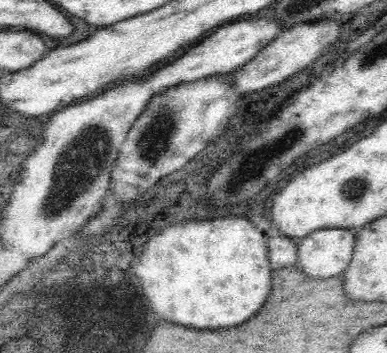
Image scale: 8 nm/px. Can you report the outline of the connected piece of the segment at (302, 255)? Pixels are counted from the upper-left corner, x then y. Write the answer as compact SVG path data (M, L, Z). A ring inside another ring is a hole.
M314 230L305 238L296 241L296 264L310 278L330 278L342 275L351 263L358 230Z

